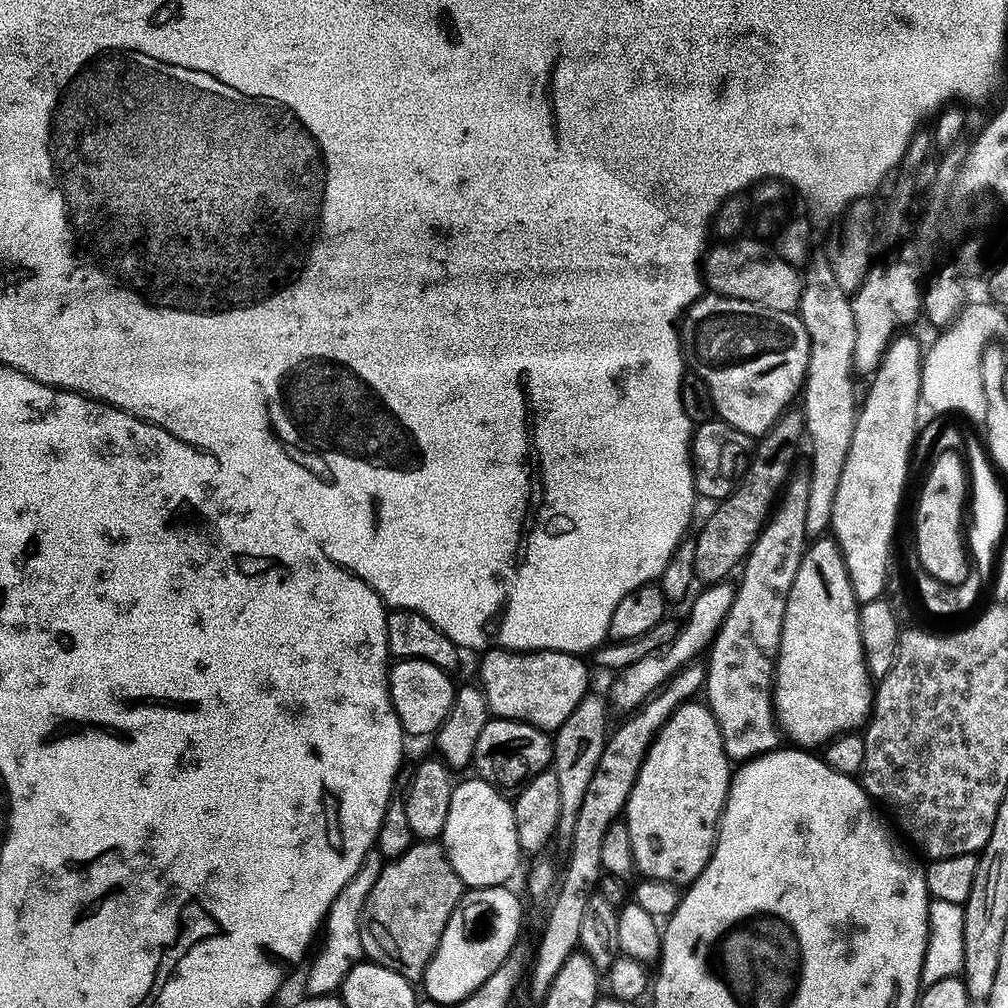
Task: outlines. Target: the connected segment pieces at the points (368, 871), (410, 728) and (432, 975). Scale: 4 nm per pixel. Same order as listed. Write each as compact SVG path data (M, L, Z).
M373 850L366 858L366 862L362 862L362 870L358 870L358 874L354 874L350 886L346 886L346 890L342 890L342 894L338 894L334 906L329 910L326 931L322 936L324 946L308 974L307 995L309 997L336 996L343 989L350 970L357 968L365 959L360 919L364 917L366 898L370 898L370 890L374 890L374 882L378 882L381 867L382 857L378 851Z
M401 660L391 665L388 674L388 689L392 695L392 705L402 722L405 733L412 736L435 737L447 720L455 704L457 685L452 685L453 677L438 670L425 660Z
M505 886L503 888L478 888L469 891L461 900L458 910L454 910L454 914L450 918L450 926L446 926L446 934L442 934L442 942L438 946L438 950L434 954L434 958L430 962L430 966L426 970L422 981L422 987L424 987L423 995L427 999L432 1000L438 1006L444 1006L444 1004L456 1004L456 1006L463 1005L466 998L470 998L474 993L482 986L486 986L486 982L500 969L503 964L508 961L509 956L513 955L517 951L516 943L520 940L520 931L524 928L524 908L520 905L520 900L511 892L511 887Z

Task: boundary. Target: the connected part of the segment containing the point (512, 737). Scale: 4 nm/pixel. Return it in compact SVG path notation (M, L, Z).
M489 719L481 738L478 739L474 761L475 775L485 780L487 784L497 784L504 790L519 789L553 767L553 743L553 737L549 733L529 724L513 720Z

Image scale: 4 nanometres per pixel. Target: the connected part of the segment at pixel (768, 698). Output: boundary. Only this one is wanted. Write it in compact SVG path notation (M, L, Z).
M802 474L783 489L782 499L742 565L744 577L738 580L736 601L706 660L706 704L712 709L724 749L733 762L756 760L781 747L782 733L776 723L774 699L776 659L780 656L790 590L794 590L794 578L798 578L804 554L810 547L806 532L810 484L809 477Z

